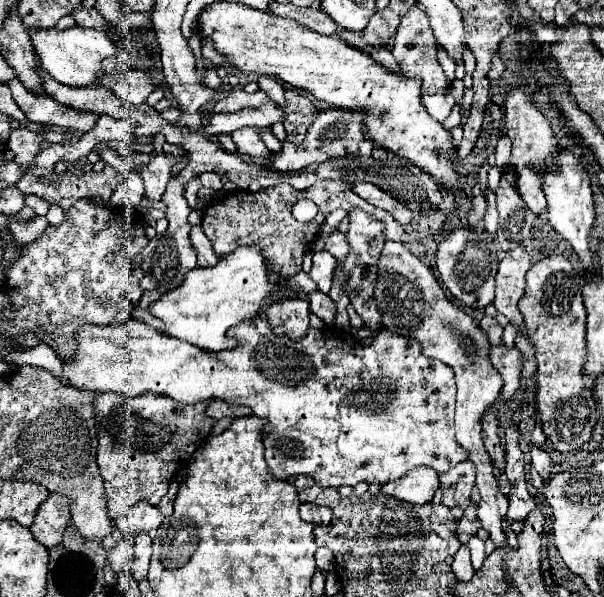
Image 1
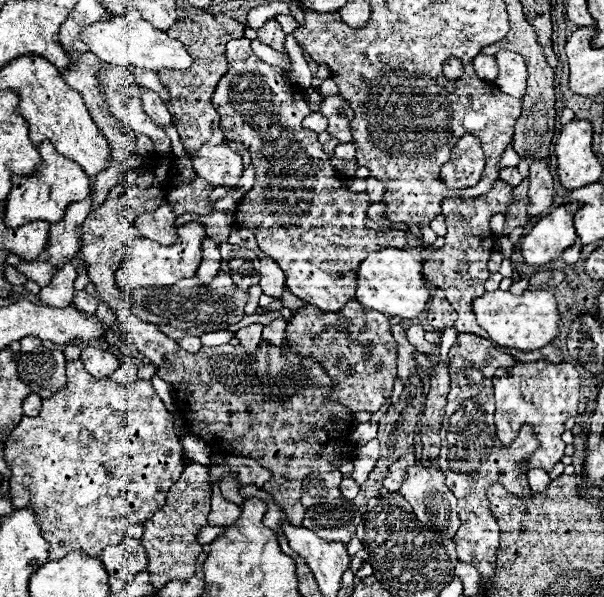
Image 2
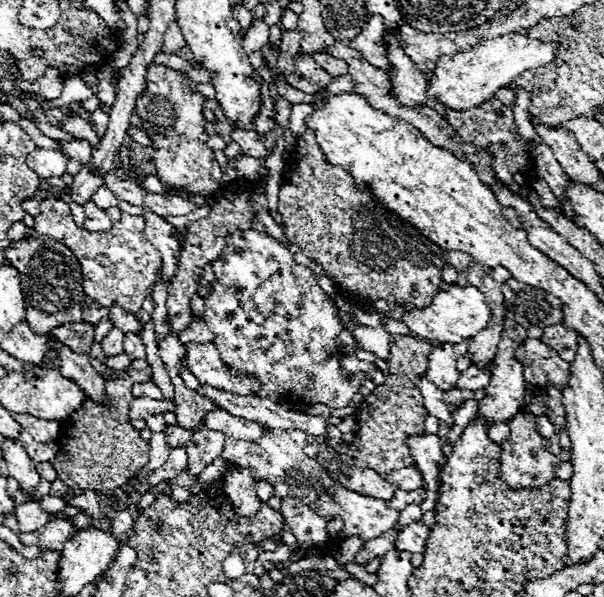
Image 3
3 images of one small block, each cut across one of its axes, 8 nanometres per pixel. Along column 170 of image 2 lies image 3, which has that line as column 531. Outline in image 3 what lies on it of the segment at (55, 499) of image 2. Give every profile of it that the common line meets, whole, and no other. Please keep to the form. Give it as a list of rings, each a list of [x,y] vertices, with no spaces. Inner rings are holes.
[[[516,414],[510,420],[510,436],[502,444],[502,458],[500,458],[500,478],[512,486],[542,486],[554,478],[554,466],[560,462],[554,454],[542,448],[542,436],[536,432],[536,418],[534,414]]]

